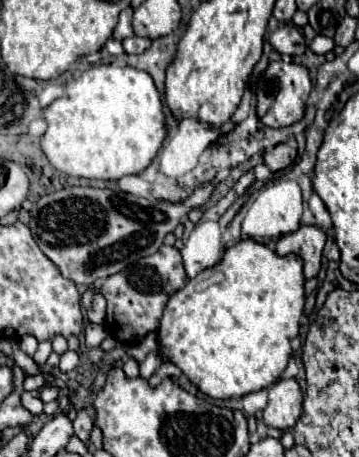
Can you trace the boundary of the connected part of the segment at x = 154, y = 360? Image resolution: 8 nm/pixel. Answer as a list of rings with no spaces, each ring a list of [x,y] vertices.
[[[158,351],[150,352],[145,360],[139,365],[139,375],[148,380],[160,367],[161,363],[162,361]]]

